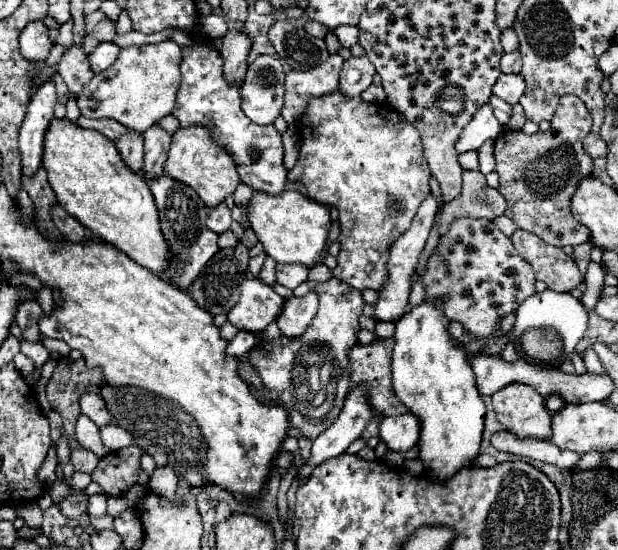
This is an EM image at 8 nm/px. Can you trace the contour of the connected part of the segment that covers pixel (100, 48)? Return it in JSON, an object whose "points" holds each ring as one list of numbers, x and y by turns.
{"points":[[102,42,102,44,98,44,98,46,88,54,88,64,90,64,92,72,94,72,94,74,100,74,102,70,110,68,110,66,114,64,118,52,120,52,120,48,118,48,116,44,112,44,112,42]]}

